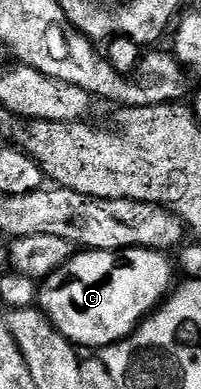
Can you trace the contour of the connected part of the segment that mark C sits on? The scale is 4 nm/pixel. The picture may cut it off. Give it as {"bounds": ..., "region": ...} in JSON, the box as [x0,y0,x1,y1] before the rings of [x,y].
{"bounds":[38,248,174,349],"region":[[[123,248],[120,252],[77,251],[39,285],[38,307],[65,338],[81,349],[106,349],[131,336],[140,327],[140,321],[164,303],[173,287],[174,264],[168,258],[153,248]]]}

